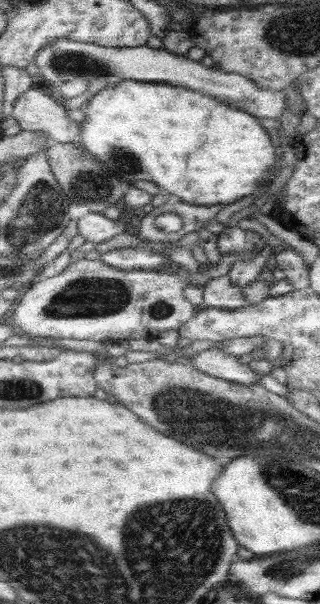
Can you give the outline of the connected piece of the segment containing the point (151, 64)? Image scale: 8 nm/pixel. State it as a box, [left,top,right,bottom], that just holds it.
[33,38,287,128]

